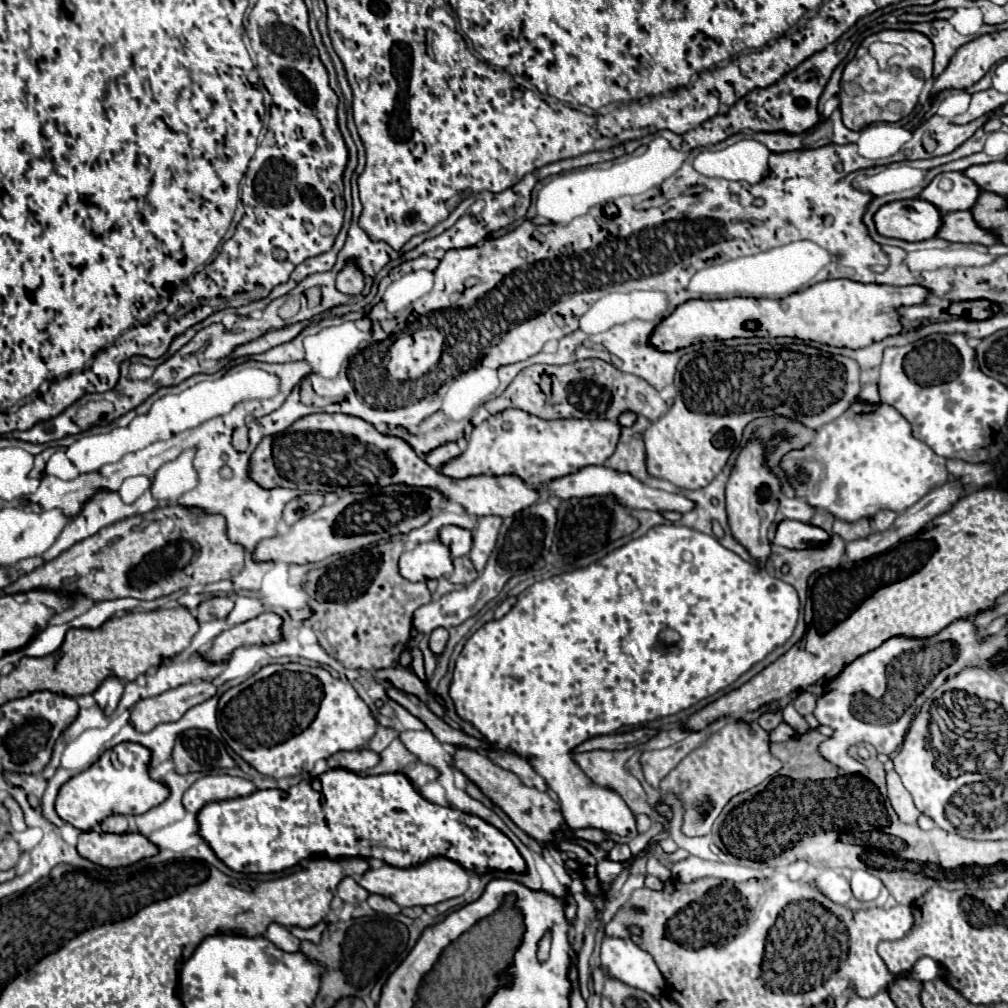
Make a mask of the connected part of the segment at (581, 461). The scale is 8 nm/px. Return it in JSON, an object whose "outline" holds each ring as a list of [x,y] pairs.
{"outline":[[[504,409],[490,415],[484,423],[476,425],[468,437],[468,447],[456,457],[438,467],[438,471],[452,479],[472,475],[518,475],[530,487],[580,471],[588,465],[604,465],[616,449],[620,437],[618,421],[590,421],[590,419],[554,419],[544,421],[520,409]]]}

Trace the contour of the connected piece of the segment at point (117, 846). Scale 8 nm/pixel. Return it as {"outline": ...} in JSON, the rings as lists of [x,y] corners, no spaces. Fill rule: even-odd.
{"outline":[[[84,831],[78,839],[78,853],[102,867],[126,867],[144,857],[158,853],[154,843],[148,843],[140,833],[102,833],[102,831]]]}

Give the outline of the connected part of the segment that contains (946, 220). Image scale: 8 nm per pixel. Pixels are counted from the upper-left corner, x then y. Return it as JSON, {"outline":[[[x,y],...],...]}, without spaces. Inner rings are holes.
{"outline":[[[950,211],[942,213],[942,225],[936,237],[946,239],[950,243],[980,243],[980,245],[994,245],[996,235],[986,229],[980,229],[970,211]]]}

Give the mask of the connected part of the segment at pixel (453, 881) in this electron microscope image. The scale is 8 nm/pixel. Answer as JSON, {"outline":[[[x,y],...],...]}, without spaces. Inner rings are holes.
{"outline":[[[434,857],[408,869],[400,869],[392,865],[384,865],[380,869],[368,869],[364,875],[358,877],[358,883],[368,893],[390,897],[400,907],[416,907],[416,905],[426,907],[426,905],[436,905],[440,901],[462,895],[468,889],[468,871],[460,867],[456,861],[450,861],[446,857]]]}

